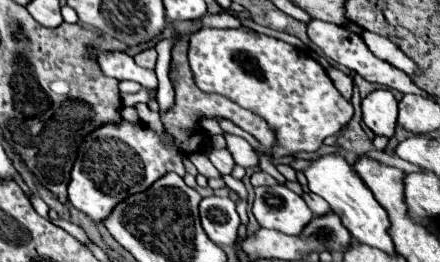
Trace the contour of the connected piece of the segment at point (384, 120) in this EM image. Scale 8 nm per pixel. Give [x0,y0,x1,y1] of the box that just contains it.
[362,88,398,136]

